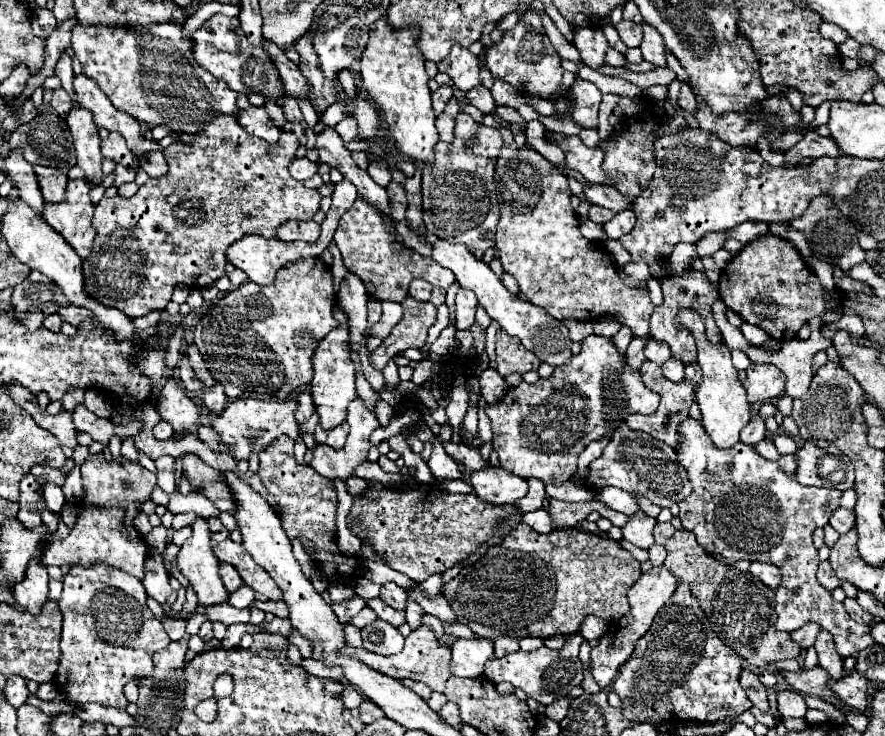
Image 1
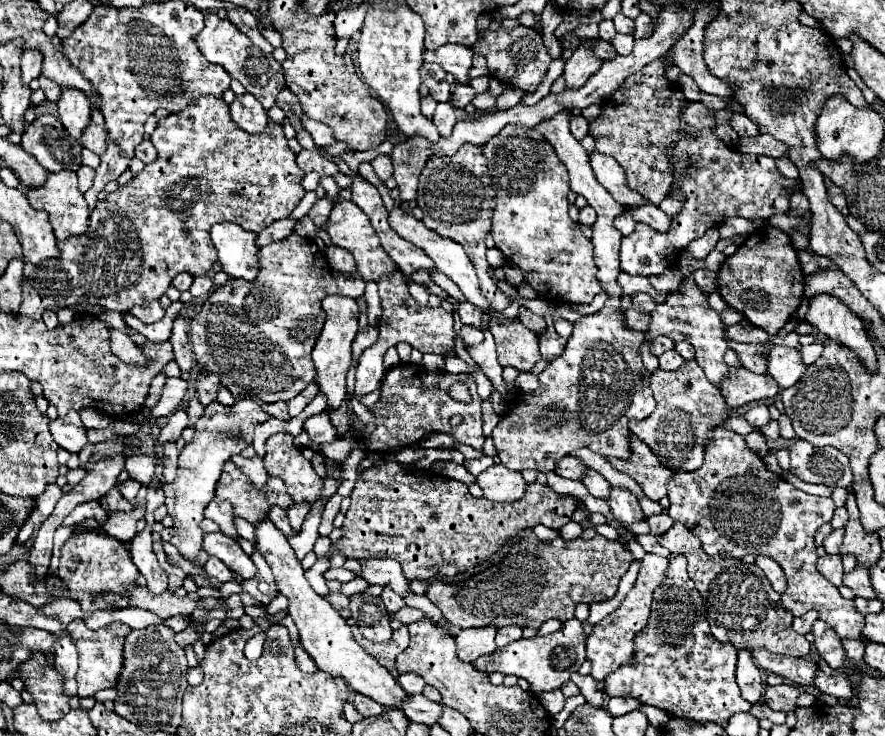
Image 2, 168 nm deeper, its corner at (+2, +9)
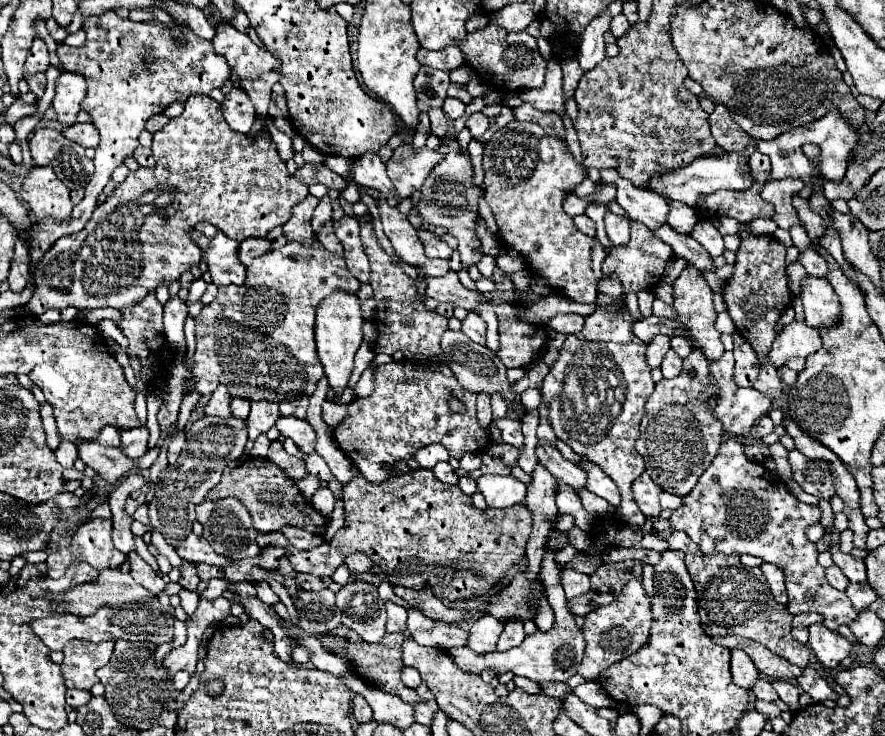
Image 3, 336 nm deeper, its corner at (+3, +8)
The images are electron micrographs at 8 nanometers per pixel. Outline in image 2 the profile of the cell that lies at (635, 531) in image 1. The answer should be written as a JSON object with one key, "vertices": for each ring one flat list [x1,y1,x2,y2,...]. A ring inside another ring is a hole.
{"vertices":[[613,486,613,494,609,494,607,504,609,504,613,516,617,520,621,520,621,522,633,524,633,522,641,522,645,518,643,512,641,512,639,500,629,490,625,490,625,488]]}

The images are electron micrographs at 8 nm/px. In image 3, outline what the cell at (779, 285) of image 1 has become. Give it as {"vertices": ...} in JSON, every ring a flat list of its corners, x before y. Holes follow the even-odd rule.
{"vertices":[[742,225,740,237,742,243,736,251,734,273,722,285,722,297,740,335,744,335,758,357,764,357,768,355,776,337,776,321,792,301,792,291,786,275,786,247,774,235,752,235,746,225]]}

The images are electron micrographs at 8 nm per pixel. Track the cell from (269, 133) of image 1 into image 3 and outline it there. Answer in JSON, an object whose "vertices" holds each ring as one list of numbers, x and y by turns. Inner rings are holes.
{"vertices":[[238,87,226,95,222,101,222,111,226,123,238,133,248,133,256,121,256,111,248,93]]}

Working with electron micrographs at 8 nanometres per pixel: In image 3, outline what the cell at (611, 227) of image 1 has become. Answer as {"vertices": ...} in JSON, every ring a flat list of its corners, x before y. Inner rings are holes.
{"vertices":[[608,211,604,217,604,223,606,223,608,239,612,241,614,247,628,243,628,239,630,239,630,219,628,217,622,217,622,215]]}

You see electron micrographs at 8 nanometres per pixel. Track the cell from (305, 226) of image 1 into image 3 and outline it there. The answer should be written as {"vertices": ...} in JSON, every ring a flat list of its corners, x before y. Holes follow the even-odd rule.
{"vertices":[[250,237,240,243,240,259,244,265,250,265,254,257,260,257,272,249,272,239,268,237]]}

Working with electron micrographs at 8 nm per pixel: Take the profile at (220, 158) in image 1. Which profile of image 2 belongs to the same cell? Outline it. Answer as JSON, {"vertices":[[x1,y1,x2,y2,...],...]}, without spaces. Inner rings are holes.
{"vertices":[[201,96,201,98,195,98,185,110,175,112,175,114,169,114,167,118,161,118,157,122,155,132,151,134,151,142,157,148,157,154,159,154,157,160,151,162,151,164,147,164,137,176,133,176,127,186,117,188,115,192,107,194,105,200,97,202,95,210,89,216,89,226,87,226,89,230,85,234,67,238,65,242,59,242,59,256,57,258,45,260,41,264,31,264,31,262,25,264,23,304,19,308,19,312,23,316,29,316,33,320,39,320,45,310,57,312,59,308,65,308,65,306,71,306,71,304,89,304,89,306,99,306,101,310,115,310,115,312,129,312,133,306,147,306,151,300,159,300,167,292,167,288,171,286,173,278,179,272,189,270,191,276,203,276,207,270,211,270,213,262,217,260,217,252,215,252,215,248,211,244,211,238,209,238,209,228,213,224,217,224,217,222,233,222,233,224,239,224,243,230,249,230,253,234,259,234,271,222,281,220,281,218,289,218,291,212,293,212,293,208,305,196,305,190,301,186,301,180,303,180,305,172,299,170,299,166,295,162,295,154,287,146,287,138,283,134,283,126,281,124,275,124,275,122,269,122,269,126,261,134,247,134,239,126,235,126,235,122,229,118,229,106,225,104,223,98]]}

